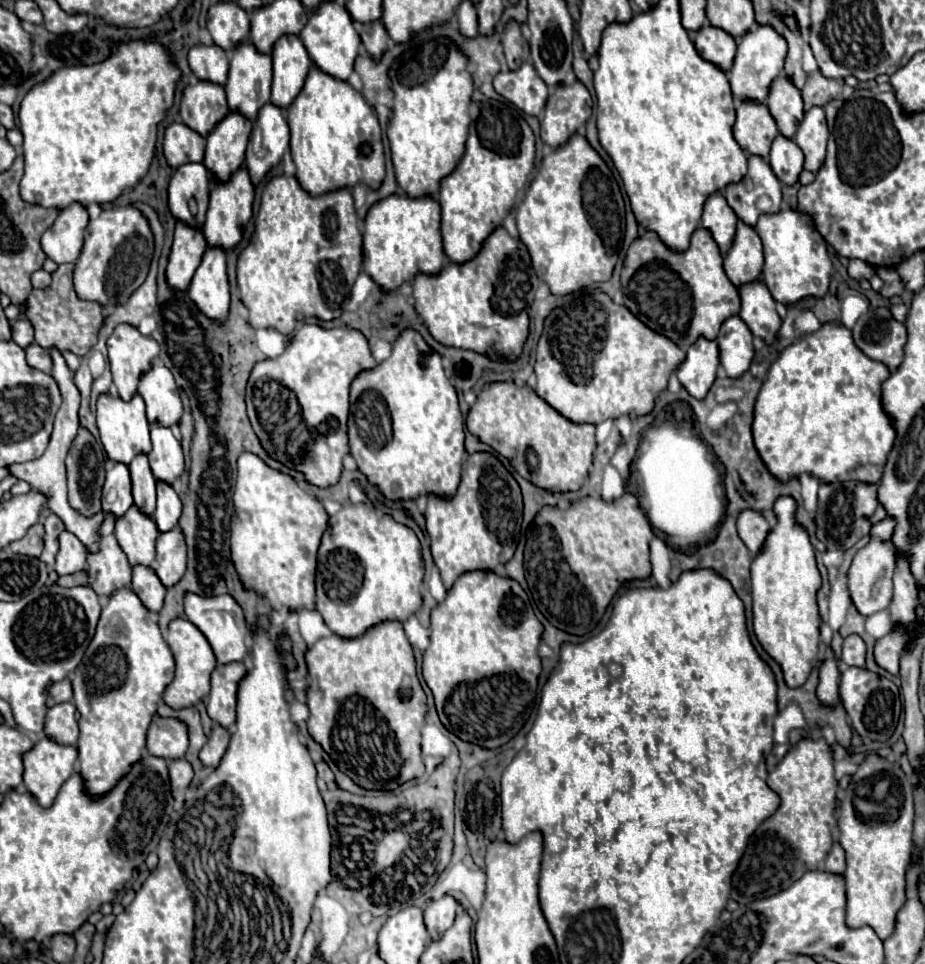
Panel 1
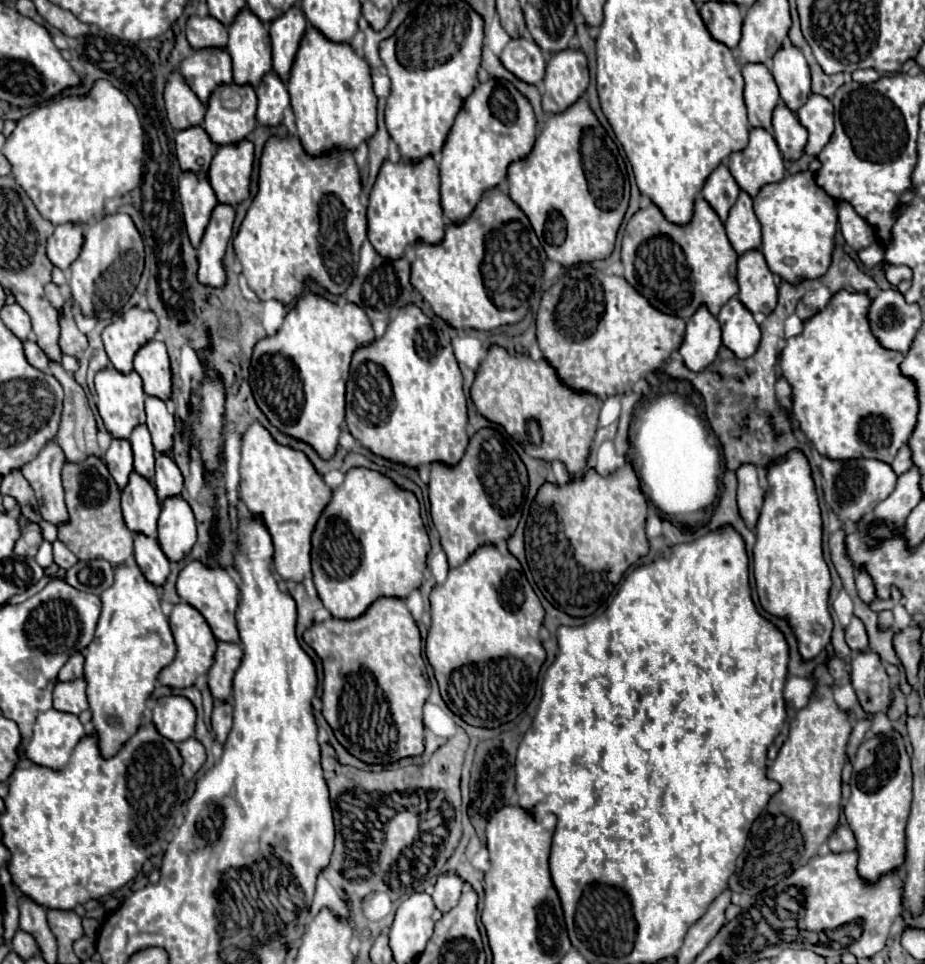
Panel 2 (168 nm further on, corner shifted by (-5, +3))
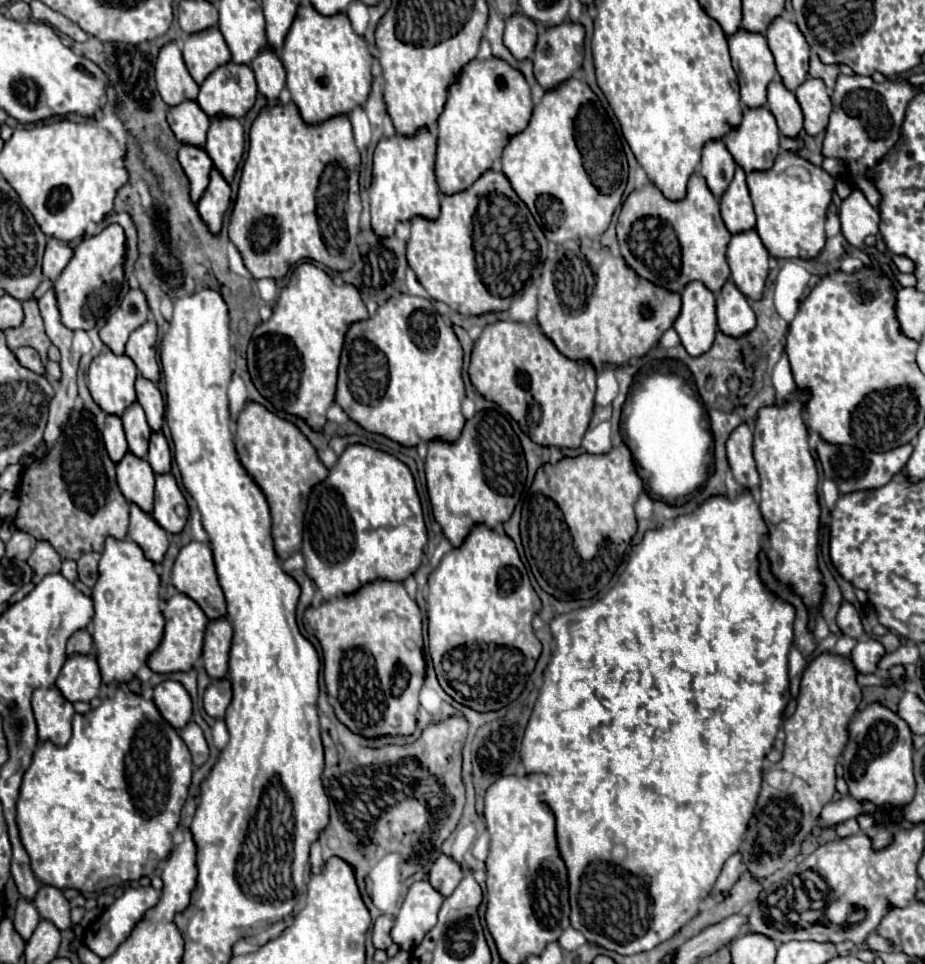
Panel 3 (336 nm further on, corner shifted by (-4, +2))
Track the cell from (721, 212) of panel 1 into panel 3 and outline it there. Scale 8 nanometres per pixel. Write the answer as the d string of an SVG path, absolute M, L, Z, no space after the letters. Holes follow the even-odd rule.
M708 140L702 148L702 164L700 174L706 178L708 188L714 196L722 196L728 188L736 162L722 140Z

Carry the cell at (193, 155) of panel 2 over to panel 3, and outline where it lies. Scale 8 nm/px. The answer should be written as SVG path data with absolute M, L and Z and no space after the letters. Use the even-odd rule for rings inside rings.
M184 100L176 106L168 106L166 116L168 116L168 124L174 136L180 142L204 148L210 118L208 114L204 114L204 110L200 110L196 100Z

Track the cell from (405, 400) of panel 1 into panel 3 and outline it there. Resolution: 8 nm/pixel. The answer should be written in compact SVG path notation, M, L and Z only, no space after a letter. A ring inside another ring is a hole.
M410 294L392 296L388 302L384 302L384 306L378 306L374 316L352 322L348 328L338 368L336 402L354 422L358 422L368 432L384 434L404 446L416 446L422 440L428 442L434 438L452 442L464 428L464 416L460 408L462 398L464 382L460 340L452 326L448 326L434 310L428 298L416 298Z

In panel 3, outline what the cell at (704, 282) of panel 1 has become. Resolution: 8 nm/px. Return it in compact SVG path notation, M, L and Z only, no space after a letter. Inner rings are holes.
M696 172L688 180L686 198L678 202L668 200L654 182L632 190L622 204L616 232L620 252L628 266L632 266L638 276L664 286L666 290L682 292L688 282L700 280L712 292L718 292L730 278L726 262L730 232L720 218L718 198L708 190L706 180Z

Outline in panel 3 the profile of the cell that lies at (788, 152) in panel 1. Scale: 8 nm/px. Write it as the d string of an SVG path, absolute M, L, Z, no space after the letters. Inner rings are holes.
M772 80L768 84L768 108L772 110L778 128L784 136L796 138L802 130L802 110L800 104L796 102L794 92L790 92L782 80Z

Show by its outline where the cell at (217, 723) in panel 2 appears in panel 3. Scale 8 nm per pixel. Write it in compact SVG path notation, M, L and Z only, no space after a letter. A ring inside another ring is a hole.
M218 678L208 684L204 690L204 710L212 718L222 718L232 700L232 688L228 678Z

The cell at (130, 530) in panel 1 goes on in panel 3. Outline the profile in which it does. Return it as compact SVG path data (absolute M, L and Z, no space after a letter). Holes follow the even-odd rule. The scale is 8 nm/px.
M130 450L116 464L118 486L122 494L138 504L144 512L152 512L154 502L154 472L146 458L136 458Z

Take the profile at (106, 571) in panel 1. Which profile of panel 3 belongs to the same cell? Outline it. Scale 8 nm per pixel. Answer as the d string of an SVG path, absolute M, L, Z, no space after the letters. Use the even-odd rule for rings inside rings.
M80 402L74 406L56 444L46 446L44 440L40 442L16 498L20 506L14 526L32 534L38 542L52 544L62 560L78 560L84 552L102 552L108 536L126 538L128 534L130 504L116 484L114 462L108 458L94 414Z

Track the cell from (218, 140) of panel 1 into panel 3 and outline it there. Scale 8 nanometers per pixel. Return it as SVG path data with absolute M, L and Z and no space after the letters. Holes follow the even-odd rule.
M226 62L218 66L202 84L196 102L212 116L242 118L256 100L256 78L248 64Z

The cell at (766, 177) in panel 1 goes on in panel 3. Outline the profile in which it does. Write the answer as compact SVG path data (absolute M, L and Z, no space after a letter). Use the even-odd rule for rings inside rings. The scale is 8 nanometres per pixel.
M768 106L744 108L742 122L724 136L724 144L746 172L768 170L780 150L778 126Z

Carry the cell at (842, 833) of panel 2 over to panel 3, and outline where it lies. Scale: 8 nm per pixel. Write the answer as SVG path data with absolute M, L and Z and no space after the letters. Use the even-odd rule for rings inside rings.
M850 818L850 820L844 820L836 826L836 834L838 836L852 836L852 834L858 834L860 832L860 826L858 826L858 820L856 818Z

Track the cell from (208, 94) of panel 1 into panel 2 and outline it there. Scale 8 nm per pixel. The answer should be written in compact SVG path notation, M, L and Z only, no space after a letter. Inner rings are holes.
M217 49L193 51L193 55L181 63L179 73L203 105L209 101L209 93L213 93L217 85L233 81L231 57L227 51Z

